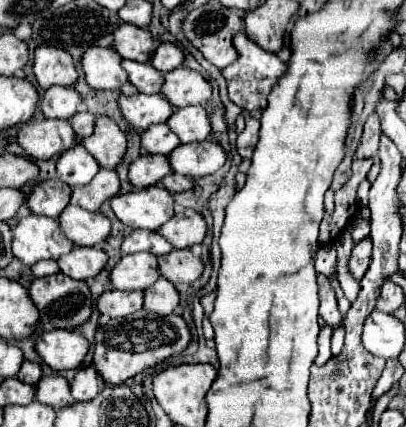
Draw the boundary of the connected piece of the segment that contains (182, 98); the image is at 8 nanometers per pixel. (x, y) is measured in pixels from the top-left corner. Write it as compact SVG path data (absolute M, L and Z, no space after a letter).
M177 67L163 75L161 95L173 107L205 105L211 97L211 83L193 69Z

